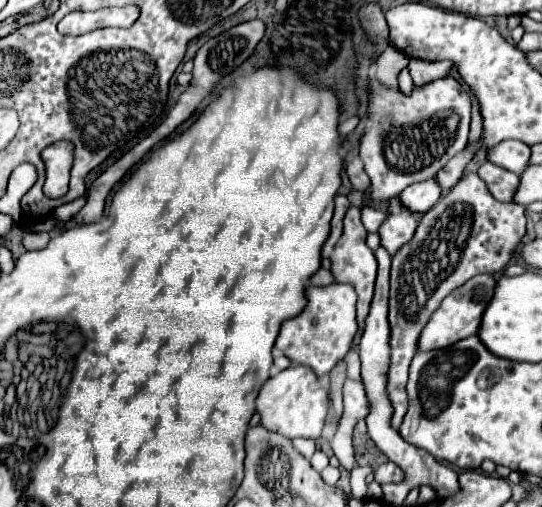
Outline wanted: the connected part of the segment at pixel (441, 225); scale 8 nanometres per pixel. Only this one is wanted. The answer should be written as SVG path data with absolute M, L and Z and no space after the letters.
M467 174L439 202L423 214L415 238L405 244L393 258L391 266L391 368L389 398L393 402L393 426L401 426L407 412L407 370L415 356L419 332L429 316L439 308L443 298L477 274L495 274L503 270L511 252L525 234L525 208L511 202L499 202L487 190L477 174Z

